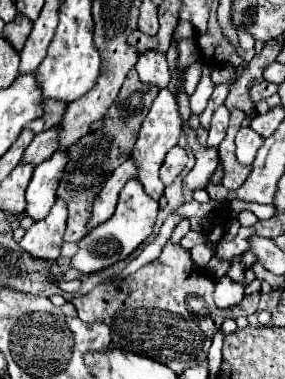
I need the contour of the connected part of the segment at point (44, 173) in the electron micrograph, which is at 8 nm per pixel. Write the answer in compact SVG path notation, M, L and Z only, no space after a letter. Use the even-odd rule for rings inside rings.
M56 150L52 158L38 164L32 176L32 182L26 190L26 214L34 220L44 218L52 204L56 202L58 178L62 178L62 170L66 168L66 150Z

